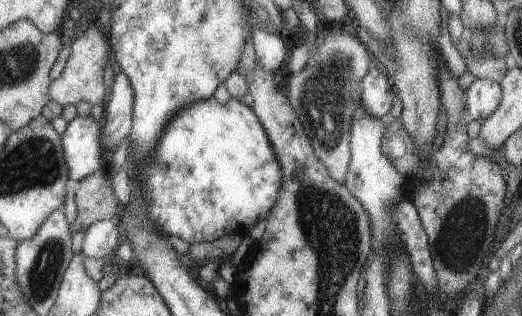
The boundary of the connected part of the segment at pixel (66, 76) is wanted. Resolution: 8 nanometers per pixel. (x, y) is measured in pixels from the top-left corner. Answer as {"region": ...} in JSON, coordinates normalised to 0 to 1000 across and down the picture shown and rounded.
{"region":[[[176,73],[144,127],[134,130],[134,171],[123,218],[107,253],[100,253],[94,272],[96,313],[117,339],[148,329],[163,316],[167,326],[199,329],[203,320],[203,278],[197,259],[197,218],[203,203],[216,206],[211,130],[197,92],[186,95],[186,73]]]}

